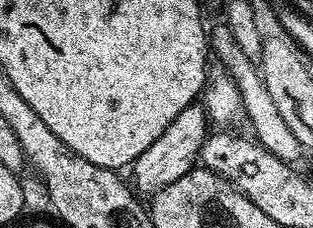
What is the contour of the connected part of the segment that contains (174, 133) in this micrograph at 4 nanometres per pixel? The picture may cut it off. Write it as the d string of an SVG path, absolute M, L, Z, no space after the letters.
M193 103L185 107L178 119L174 119L174 123L170 123L170 127L166 127L166 131L162 131L162 135L158 135L158 139L154 139L154 143L150 143L150 147L146 147L146 151L142 151L142 155L138 155L138 159L132 162L130 181L135 192L140 195L151 195L182 179L182 175L189 173L197 164L200 148L209 132L210 122L203 104Z

